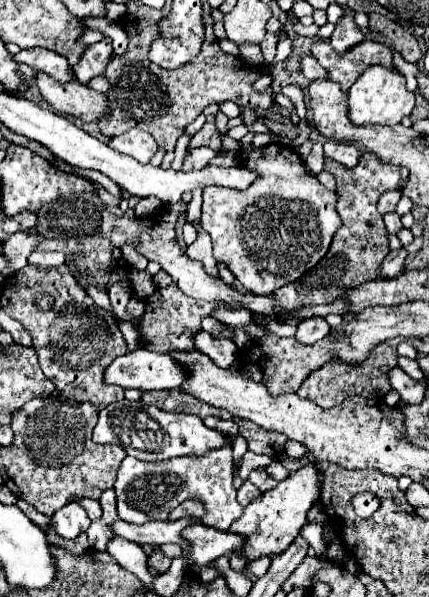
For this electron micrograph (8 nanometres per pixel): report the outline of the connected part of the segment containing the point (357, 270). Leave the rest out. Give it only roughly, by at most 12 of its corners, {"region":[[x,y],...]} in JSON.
{"region":[[364,153],[338,181],[342,227],[326,259],[274,291],[278,309],[332,303],[382,277],[390,253],[376,203],[405,167]]}

